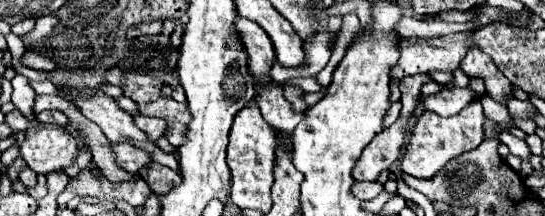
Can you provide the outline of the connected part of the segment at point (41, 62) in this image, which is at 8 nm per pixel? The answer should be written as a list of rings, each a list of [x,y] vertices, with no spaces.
[[[27,51],[21,58],[20,63],[36,70],[45,70],[52,72],[57,68],[56,62],[51,58],[41,55],[38,52]]]

